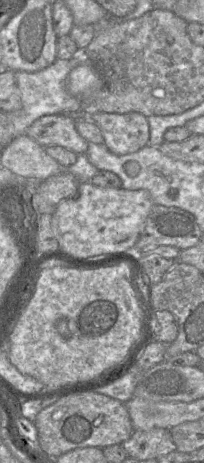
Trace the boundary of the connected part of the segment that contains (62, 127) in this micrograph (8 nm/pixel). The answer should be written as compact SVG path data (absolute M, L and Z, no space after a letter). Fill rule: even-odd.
M66 114L42 116L24 134L43 147L61 146L77 155L85 154L88 149L88 142L77 132L75 121Z

